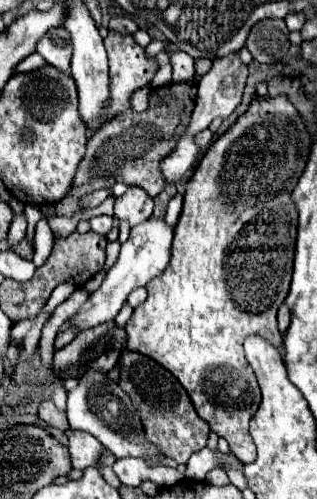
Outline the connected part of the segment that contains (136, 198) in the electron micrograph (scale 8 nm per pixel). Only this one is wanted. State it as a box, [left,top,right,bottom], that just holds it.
[114,187,154,225]

